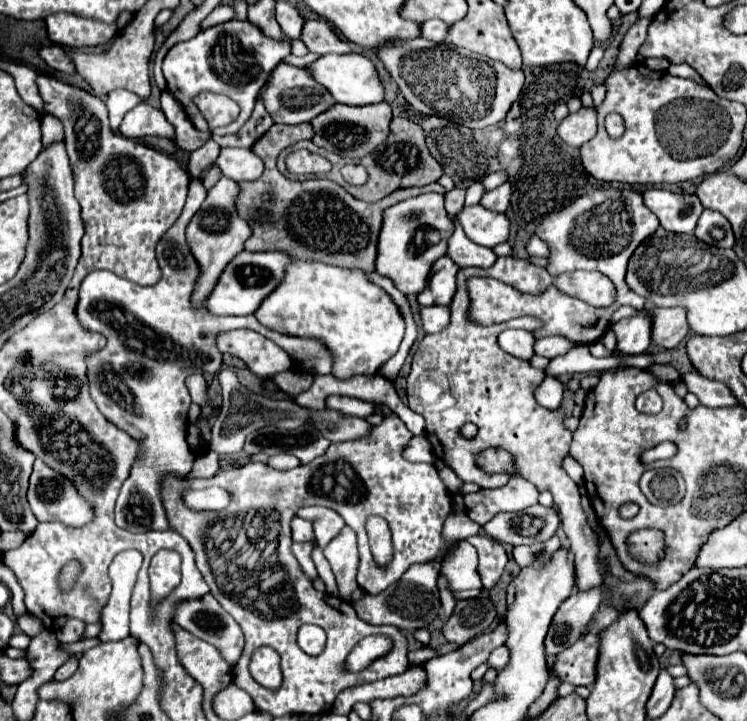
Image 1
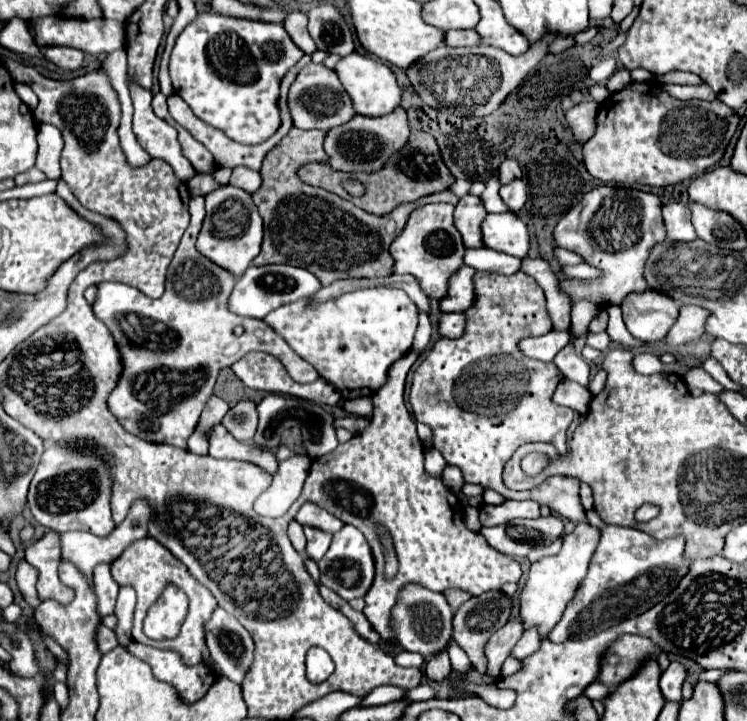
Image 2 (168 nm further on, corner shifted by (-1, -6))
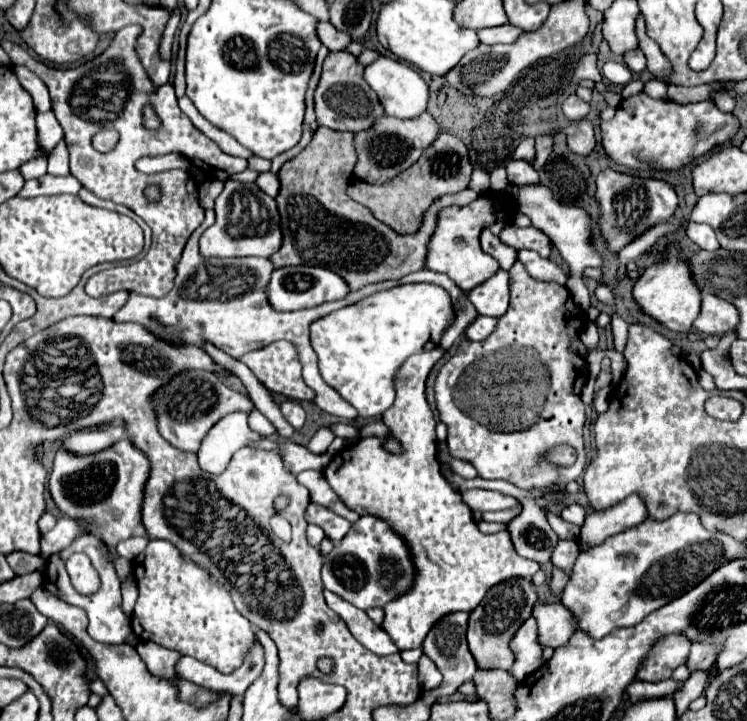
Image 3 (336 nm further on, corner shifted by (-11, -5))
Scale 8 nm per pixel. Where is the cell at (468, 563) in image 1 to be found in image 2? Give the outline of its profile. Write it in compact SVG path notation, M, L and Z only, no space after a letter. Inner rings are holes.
M450 589L450 591L446 591L444 595L446 595L446 601L450 603L452 609L458 609L464 601L470 599L470 595L468 595L466 591L460 591L460 589Z

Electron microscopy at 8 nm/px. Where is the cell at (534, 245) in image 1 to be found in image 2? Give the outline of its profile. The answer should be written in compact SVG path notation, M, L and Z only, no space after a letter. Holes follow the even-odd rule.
M560 247L554 248L553 253L559 263L562 265L575 265L585 262L585 260L579 255Z

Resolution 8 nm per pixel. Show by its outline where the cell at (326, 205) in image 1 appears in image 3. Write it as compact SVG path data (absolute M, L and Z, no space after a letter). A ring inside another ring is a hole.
M320 126L310 144L280 168L280 192L276 196L276 204L280 212L282 246L270 256L270 260L274 268L292 264L322 266L340 274L350 290L360 290L366 284L398 280L420 270L424 262L424 242L428 242L428 234L434 230L438 210L452 204L470 204L478 198L478 194L466 188L458 194L442 196L424 212L422 224L416 232L398 234L382 224L366 206L346 196L344 186L352 180L352 168L356 164L352 138L352 132L338 132Z

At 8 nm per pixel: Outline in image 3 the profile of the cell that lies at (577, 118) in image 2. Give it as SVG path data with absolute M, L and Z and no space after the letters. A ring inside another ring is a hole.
M572 94L572 96L568 96L564 100L562 110L564 110L564 114L566 114L568 120L582 120L590 112L590 104L582 102L576 94Z

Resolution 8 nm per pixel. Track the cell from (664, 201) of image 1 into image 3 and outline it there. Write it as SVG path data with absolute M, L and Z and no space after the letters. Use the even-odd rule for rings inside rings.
M688 222L686 226L686 236L700 248L704 250L716 250L720 248L718 240L716 240L716 234L710 226L704 226L704 224L696 224L696 222Z

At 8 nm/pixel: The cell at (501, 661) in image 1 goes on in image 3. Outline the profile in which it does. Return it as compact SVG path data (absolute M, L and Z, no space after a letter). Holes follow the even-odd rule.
M538 604L532 610L532 616L538 622L538 642L542 646L558 648L568 642L576 628L576 620L572 614L560 604Z

